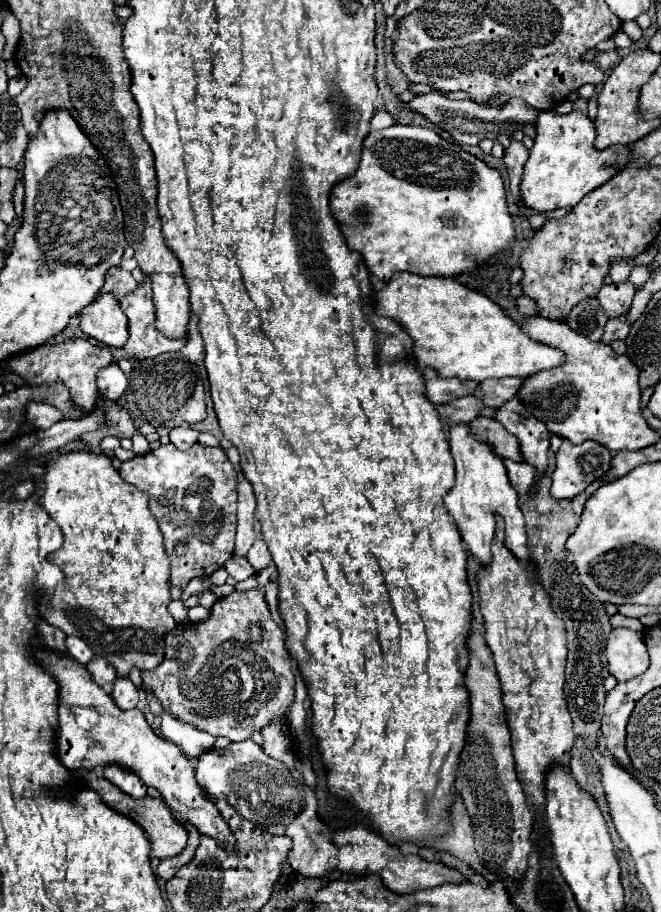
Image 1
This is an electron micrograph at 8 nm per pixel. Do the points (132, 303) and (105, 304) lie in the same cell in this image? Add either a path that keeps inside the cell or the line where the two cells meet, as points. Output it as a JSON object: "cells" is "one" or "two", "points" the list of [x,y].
{"cells":"two","points":[[120,301],[121,310],[123,310],[123,312],[127,315],[128,318],[128,340],[123,347]]}

